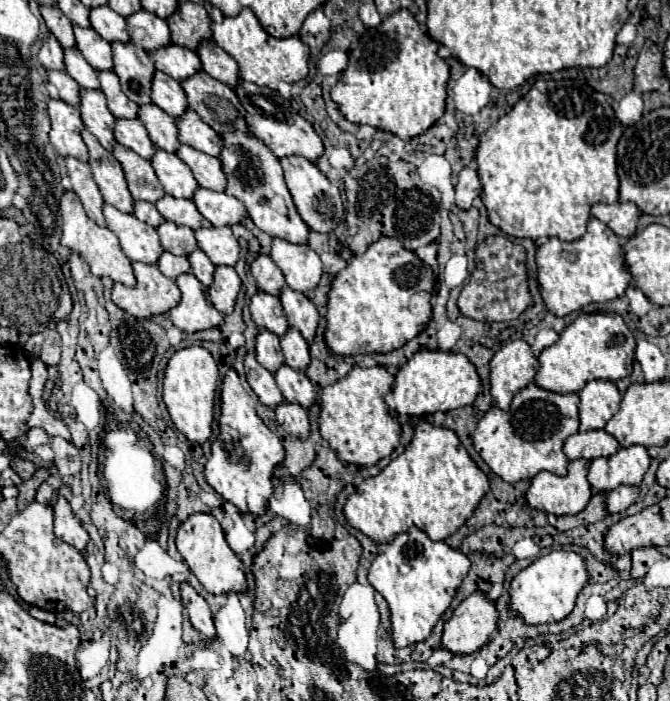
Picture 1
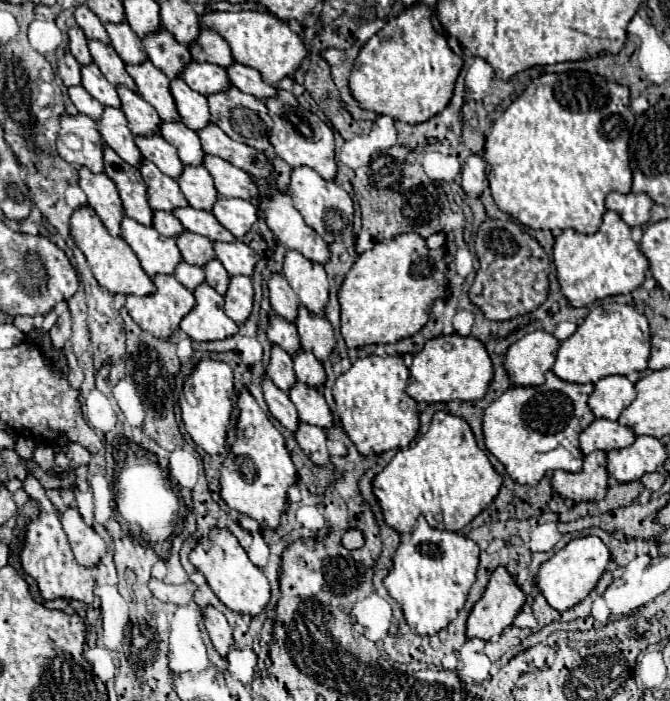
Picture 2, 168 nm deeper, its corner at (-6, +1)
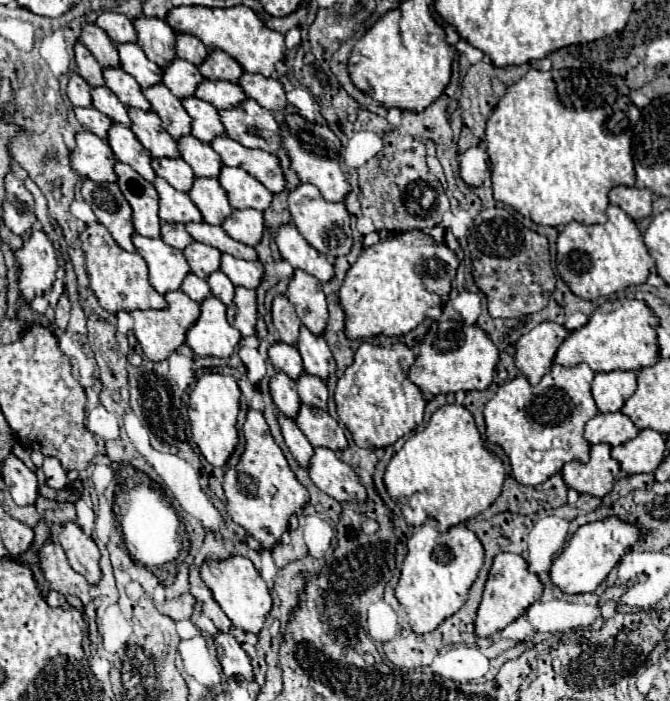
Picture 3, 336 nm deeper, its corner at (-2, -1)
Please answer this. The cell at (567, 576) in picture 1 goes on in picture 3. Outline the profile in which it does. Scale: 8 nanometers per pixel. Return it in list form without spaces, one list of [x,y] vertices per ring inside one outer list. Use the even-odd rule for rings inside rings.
[[[606,518],[602,522],[580,526],[550,568],[552,584],[566,594],[594,592],[600,586],[600,582],[608,576],[608,572],[618,564],[620,556],[626,554],[630,546],[638,540],[638,534],[640,532],[636,526],[626,524],[618,518]]]

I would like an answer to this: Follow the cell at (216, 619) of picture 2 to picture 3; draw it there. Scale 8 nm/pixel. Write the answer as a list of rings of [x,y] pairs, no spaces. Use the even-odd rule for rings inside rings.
[[[226,632],[214,634],[214,644],[218,650],[218,660],[226,676],[238,676],[244,680],[252,680],[252,666],[246,652],[240,648],[234,636]]]

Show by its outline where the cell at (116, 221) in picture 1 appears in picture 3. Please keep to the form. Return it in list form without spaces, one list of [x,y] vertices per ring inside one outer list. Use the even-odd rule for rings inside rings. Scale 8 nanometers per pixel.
[[[132,234],[132,242],[136,252],[148,264],[148,280],[160,292],[178,290],[184,276],[190,272],[186,258],[180,250],[164,244],[160,238],[146,238],[140,234]]]

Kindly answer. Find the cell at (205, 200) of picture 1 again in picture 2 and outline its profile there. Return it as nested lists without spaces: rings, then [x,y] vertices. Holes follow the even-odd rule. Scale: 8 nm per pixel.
[[[220,198],[212,214],[236,238],[244,238],[244,234],[258,220],[258,208],[250,200],[240,200],[240,198]]]

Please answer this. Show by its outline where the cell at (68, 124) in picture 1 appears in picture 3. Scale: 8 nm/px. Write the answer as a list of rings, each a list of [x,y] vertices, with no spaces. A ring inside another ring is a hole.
[[[82,130],[76,134],[76,148],[70,152],[72,168],[94,182],[116,182],[114,174],[114,154],[102,138],[92,134],[90,130]]]

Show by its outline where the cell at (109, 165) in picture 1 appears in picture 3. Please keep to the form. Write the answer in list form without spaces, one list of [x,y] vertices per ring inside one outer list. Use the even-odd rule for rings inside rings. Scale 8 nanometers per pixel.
[[[116,162],[114,172],[118,176],[118,186],[132,206],[134,230],[148,238],[160,238],[160,218],[158,218],[158,194],[150,182],[146,182],[130,166]]]

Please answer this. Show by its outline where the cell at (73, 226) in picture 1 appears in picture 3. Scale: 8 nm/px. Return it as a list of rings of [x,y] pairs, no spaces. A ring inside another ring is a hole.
[[[90,224],[80,234],[82,250],[86,256],[86,270],[90,278],[90,288],[108,312],[118,310],[146,310],[146,308],[166,308],[166,300],[148,282],[148,268],[140,254],[122,250],[102,224]]]

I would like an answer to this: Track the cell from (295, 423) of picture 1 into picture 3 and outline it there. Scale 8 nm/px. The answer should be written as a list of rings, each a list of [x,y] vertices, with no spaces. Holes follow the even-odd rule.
[[[322,446],[314,448],[308,470],[312,482],[338,502],[362,504],[366,500],[366,490],[360,486],[356,472],[348,464],[344,464],[332,450],[326,450]]]

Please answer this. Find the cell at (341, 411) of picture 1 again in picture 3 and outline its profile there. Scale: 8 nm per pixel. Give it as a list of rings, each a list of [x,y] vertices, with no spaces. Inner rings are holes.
[[[360,344],[354,362],[346,368],[336,384],[334,400],[338,418],[350,430],[358,448],[386,448],[398,438],[414,432],[422,424],[426,400],[422,392],[408,380],[408,370],[414,364],[414,352],[406,344],[392,344],[386,348]]]

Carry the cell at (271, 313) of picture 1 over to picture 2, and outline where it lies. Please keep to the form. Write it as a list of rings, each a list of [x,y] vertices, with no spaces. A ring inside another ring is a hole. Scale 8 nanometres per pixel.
[[[272,316],[270,318],[268,340],[272,344],[280,346],[282,350],[286,350],[290,356],[296,356],[298,350],[300,350],[300,338],[298,338],[296,324],[290,324],[290,322],[282,320],[280,316]]]

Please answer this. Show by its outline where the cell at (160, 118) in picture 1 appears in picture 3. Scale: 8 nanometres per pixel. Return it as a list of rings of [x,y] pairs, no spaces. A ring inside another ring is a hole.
[[[192,134],[178,138],[176,144],[178,144],[182,160],[194,170],[196,176],[208,176],[208,178],[218,176],[222,162],[220,162],[220,156],[212,150],[210,144],[196,140]]]

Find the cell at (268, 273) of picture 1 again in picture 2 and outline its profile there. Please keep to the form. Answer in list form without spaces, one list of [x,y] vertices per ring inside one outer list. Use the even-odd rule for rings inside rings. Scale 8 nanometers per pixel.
[[[272,274],[272,278],[268,280],[268,288],[270,288],[270,304],[274,314],[282,316],[288,322],[296,322],[300,300],[286,282],[286,278],[282,274]]]

